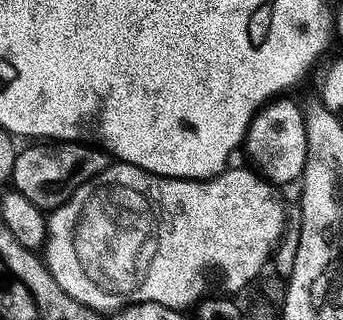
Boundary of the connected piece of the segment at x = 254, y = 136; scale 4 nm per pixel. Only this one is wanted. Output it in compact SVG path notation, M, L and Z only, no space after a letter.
M282 95L273 98L260 109L248 125L244 140L244 151L256 163L255 168L260 175L277 186L297 182L303 176L308 154L305 112L287 97Z

